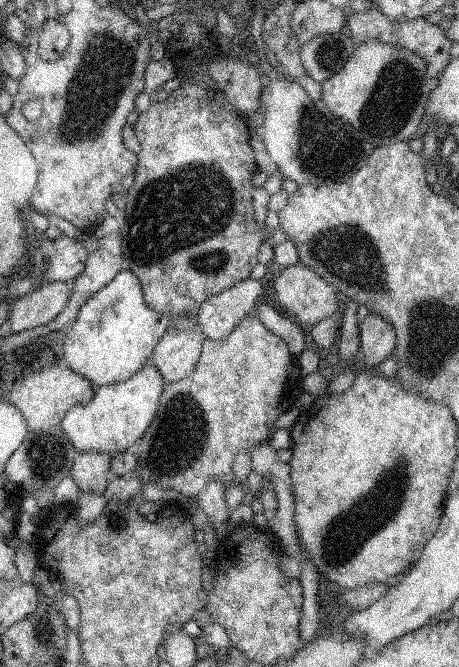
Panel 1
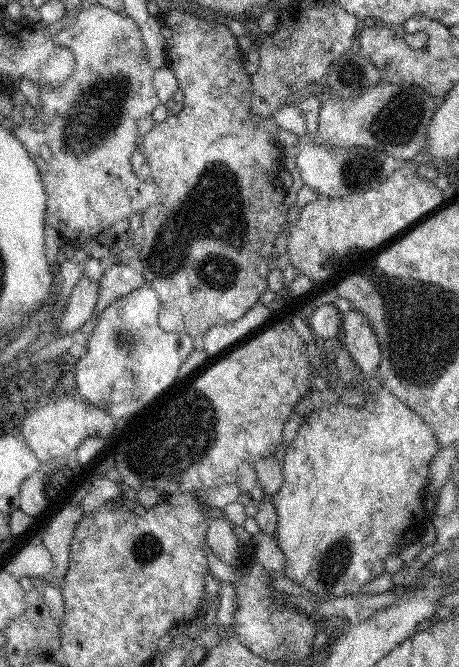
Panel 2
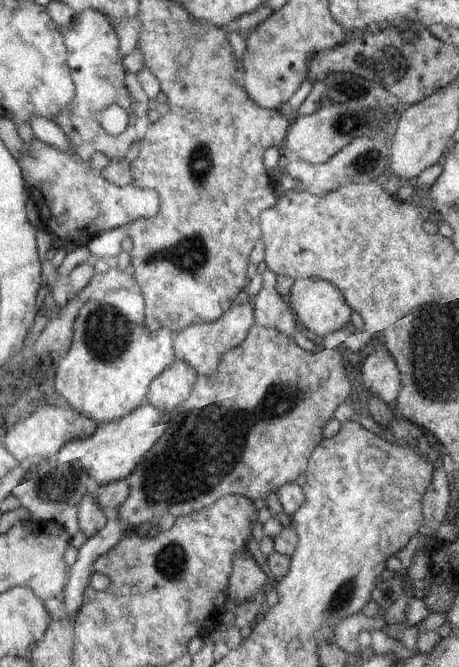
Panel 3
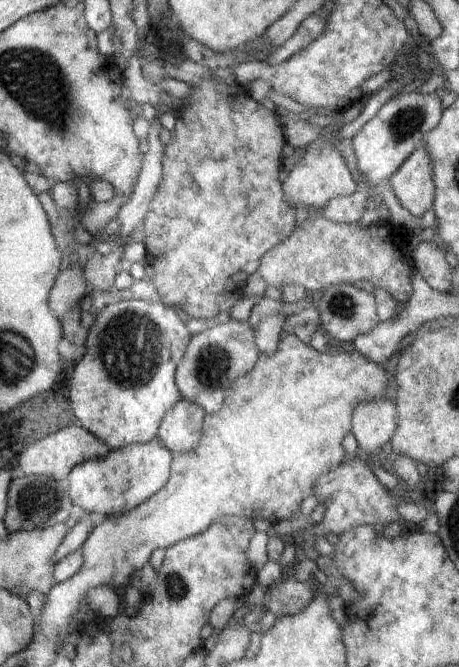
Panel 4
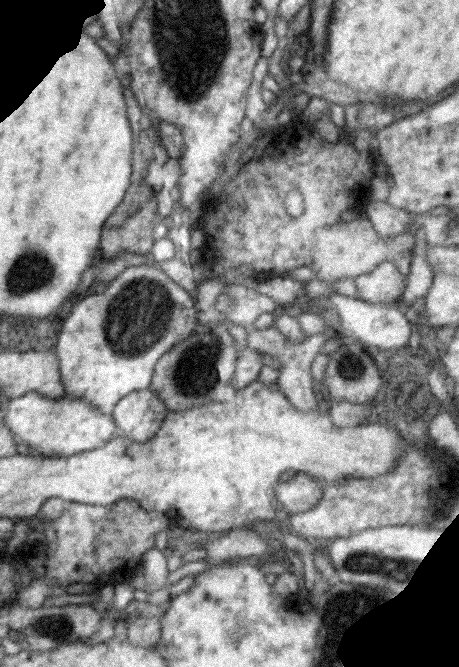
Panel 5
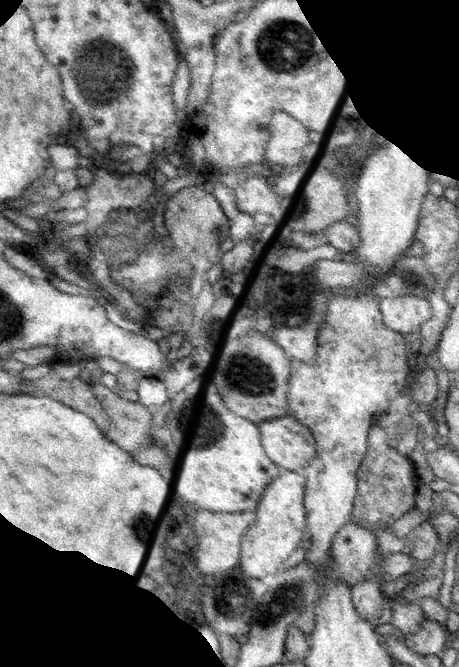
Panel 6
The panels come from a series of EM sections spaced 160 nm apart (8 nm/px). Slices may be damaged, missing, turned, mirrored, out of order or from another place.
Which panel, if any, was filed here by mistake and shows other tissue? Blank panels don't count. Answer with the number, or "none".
none

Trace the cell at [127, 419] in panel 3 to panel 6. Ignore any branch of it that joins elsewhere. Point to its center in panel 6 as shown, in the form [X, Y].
[281, 528]

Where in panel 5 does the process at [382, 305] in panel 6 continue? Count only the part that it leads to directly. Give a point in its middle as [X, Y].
[303, 494]

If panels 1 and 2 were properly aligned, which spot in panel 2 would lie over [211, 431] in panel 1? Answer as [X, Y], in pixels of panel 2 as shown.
[200, 417]

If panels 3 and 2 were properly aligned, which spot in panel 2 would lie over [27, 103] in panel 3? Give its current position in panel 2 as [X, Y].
[41, 105]

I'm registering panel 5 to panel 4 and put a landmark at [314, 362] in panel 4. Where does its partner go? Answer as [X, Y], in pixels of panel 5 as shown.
[286, 393]

